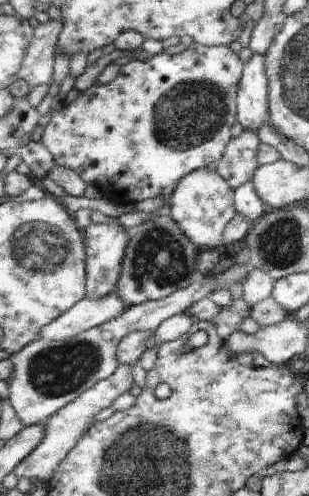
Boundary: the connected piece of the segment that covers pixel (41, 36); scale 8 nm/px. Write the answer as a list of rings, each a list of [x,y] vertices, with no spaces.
[[[48,19],[35,28],[28,55],[20,68],[19,79],[25,81],[29,88],[35,85],[48,85],[54,91],[54,97],[60,93],[60,85],[54,83],[54,69],[56,59],[56,45],[58,37],[63,31],[63,22]]]

